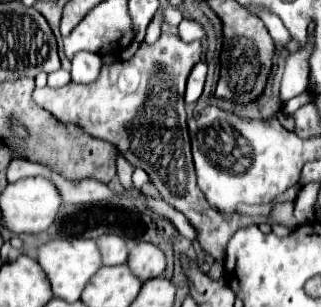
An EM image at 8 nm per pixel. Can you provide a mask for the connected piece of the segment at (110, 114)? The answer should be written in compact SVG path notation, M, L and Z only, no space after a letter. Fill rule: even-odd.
M163 33L159 37L159 41L153 45L141 43L137 53L129 61L115 61L111 65L103 65L103 69L99 71L99 77L93 83L87 83L87 85L67 83L65 87L59 87L59 89L41 87L41 89L35 89L33 97L39 107L49 111L61 123L77 125L77 127L85 129L87 135L113 143L119 149L119 153L133 167L141 167L151 177L151 183L155 185L159 195L169 205L173 205L177 211L181 211L187 217L187 221L195 227L197 241L201 243L203 251L211 253L215 257L215 261L221 261L225 257L225 247L227 247L229 237L241 227L259 225L259 217L239 217L237 215L233 221L225 221L219 215L219 211L211 209L211 205L205 201L205 195L199 191L199 187L195 183L195 169L193 169L193 159L191 159L183 95L185 95L187 77L189 77L193 65L201 59L201 55L203 55L201 41L185 43L179 35Z

